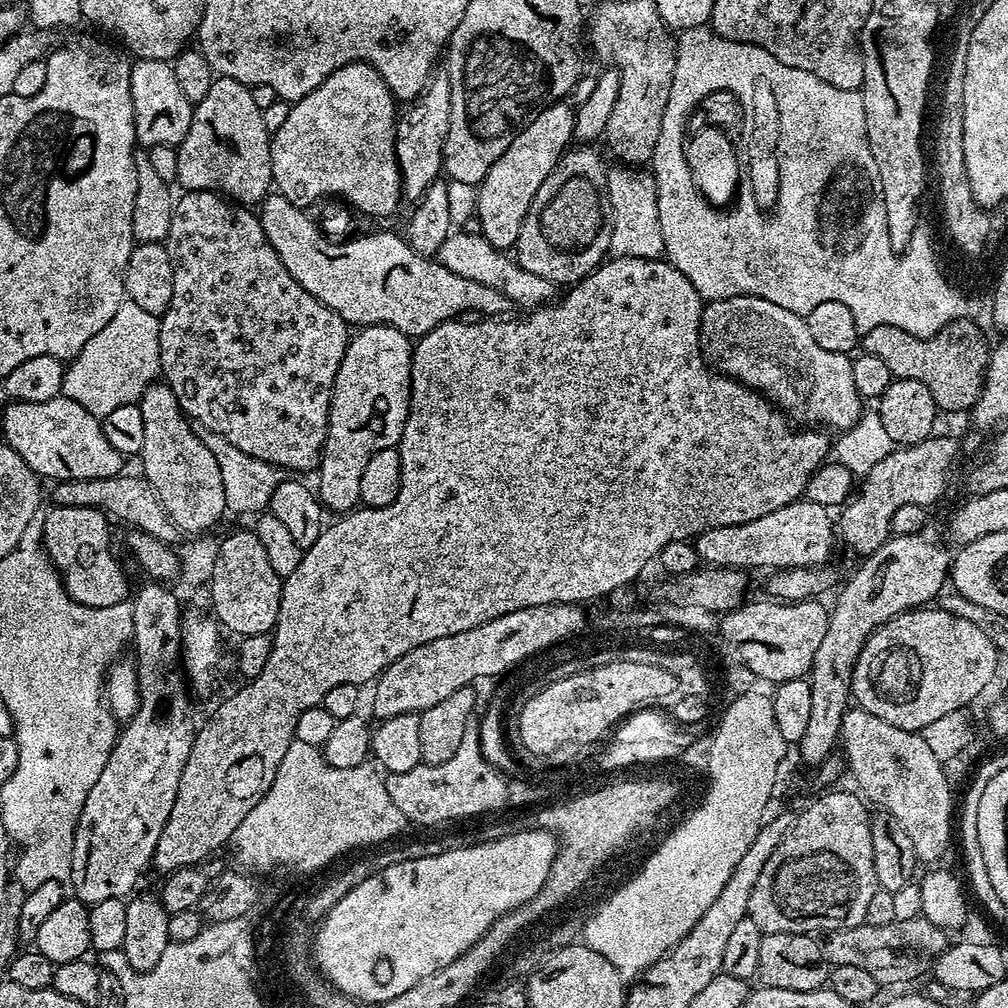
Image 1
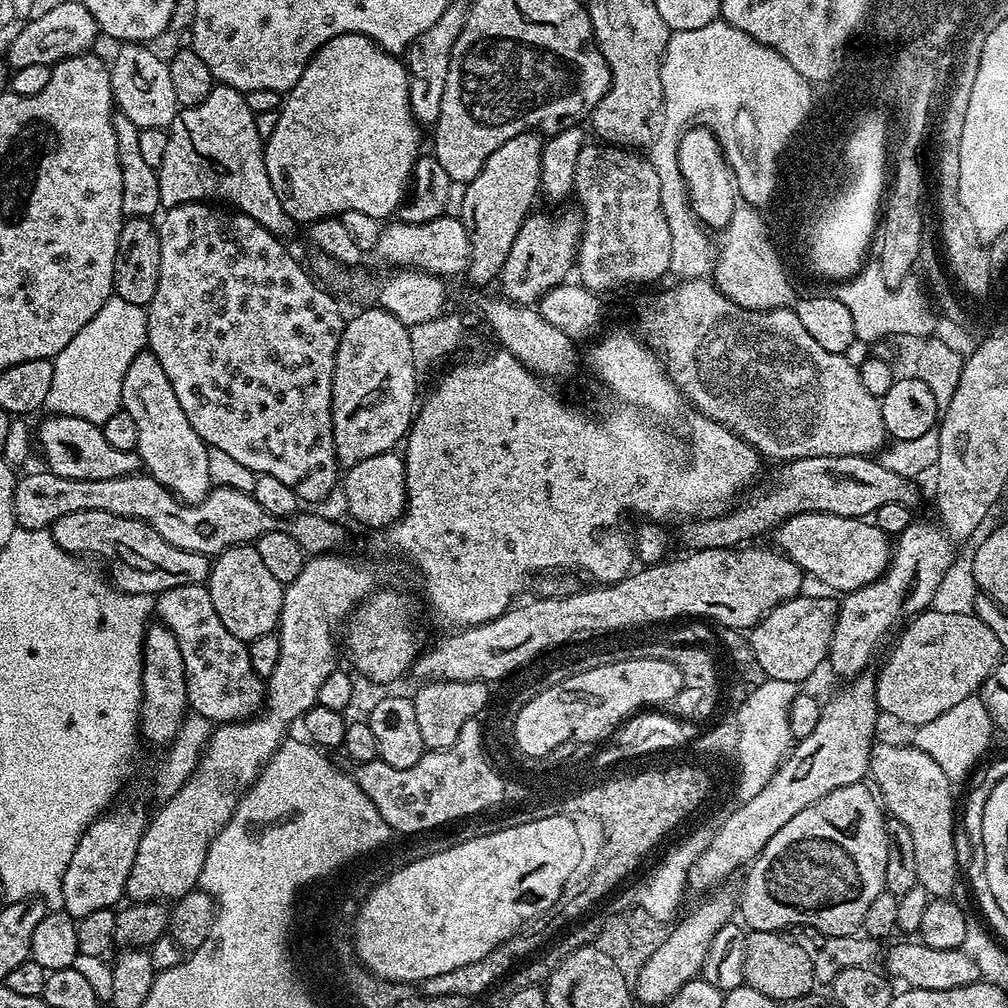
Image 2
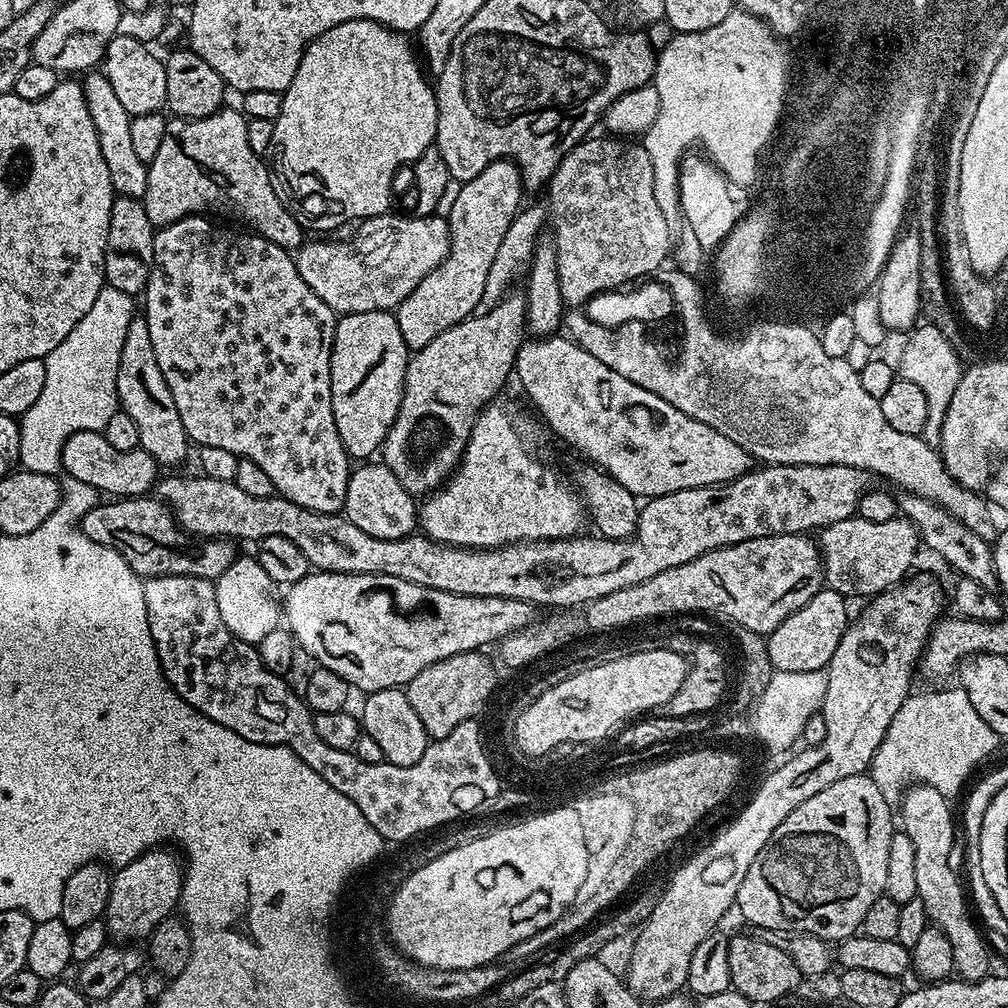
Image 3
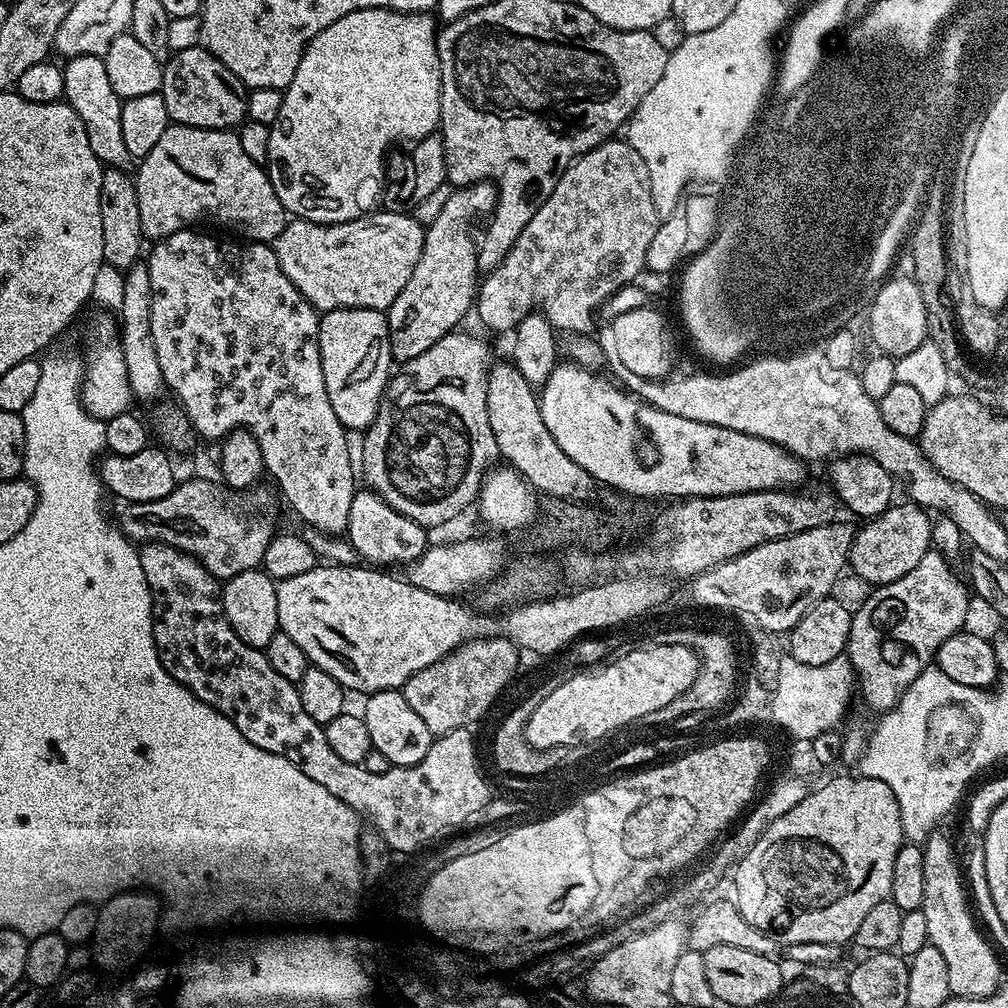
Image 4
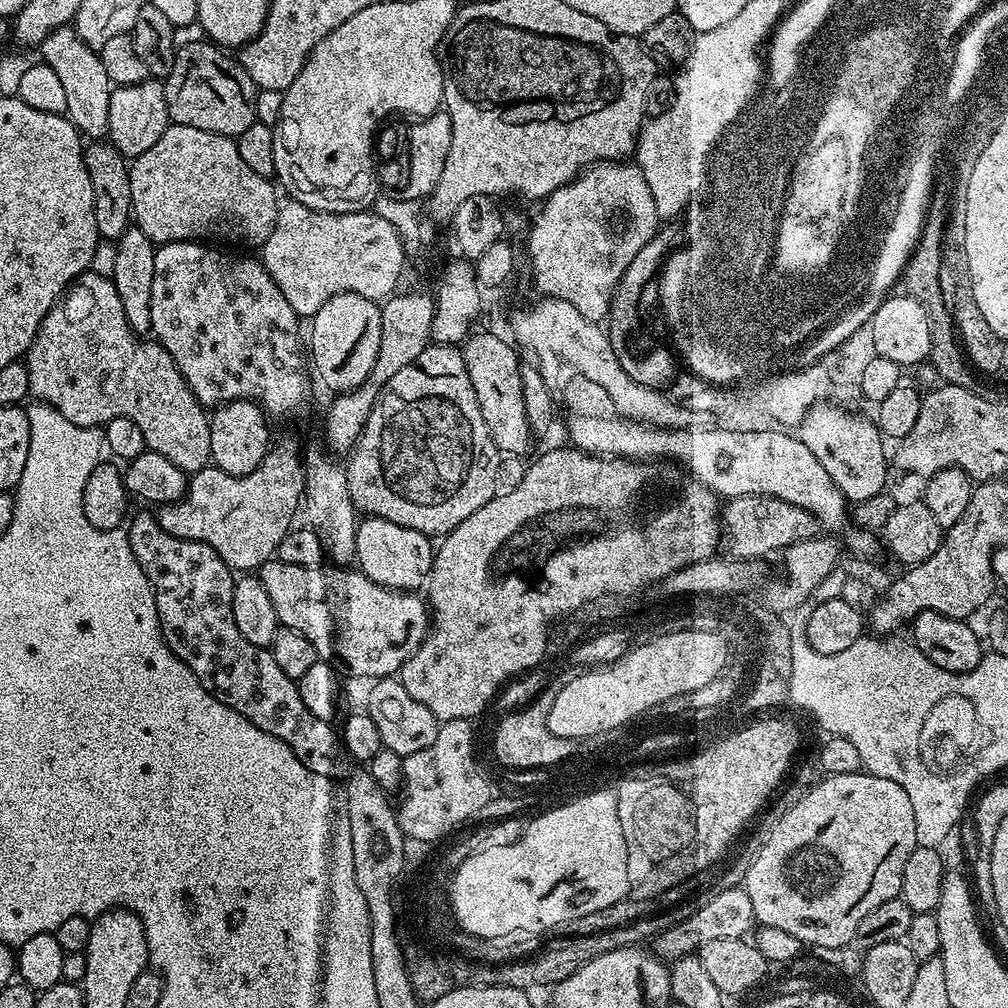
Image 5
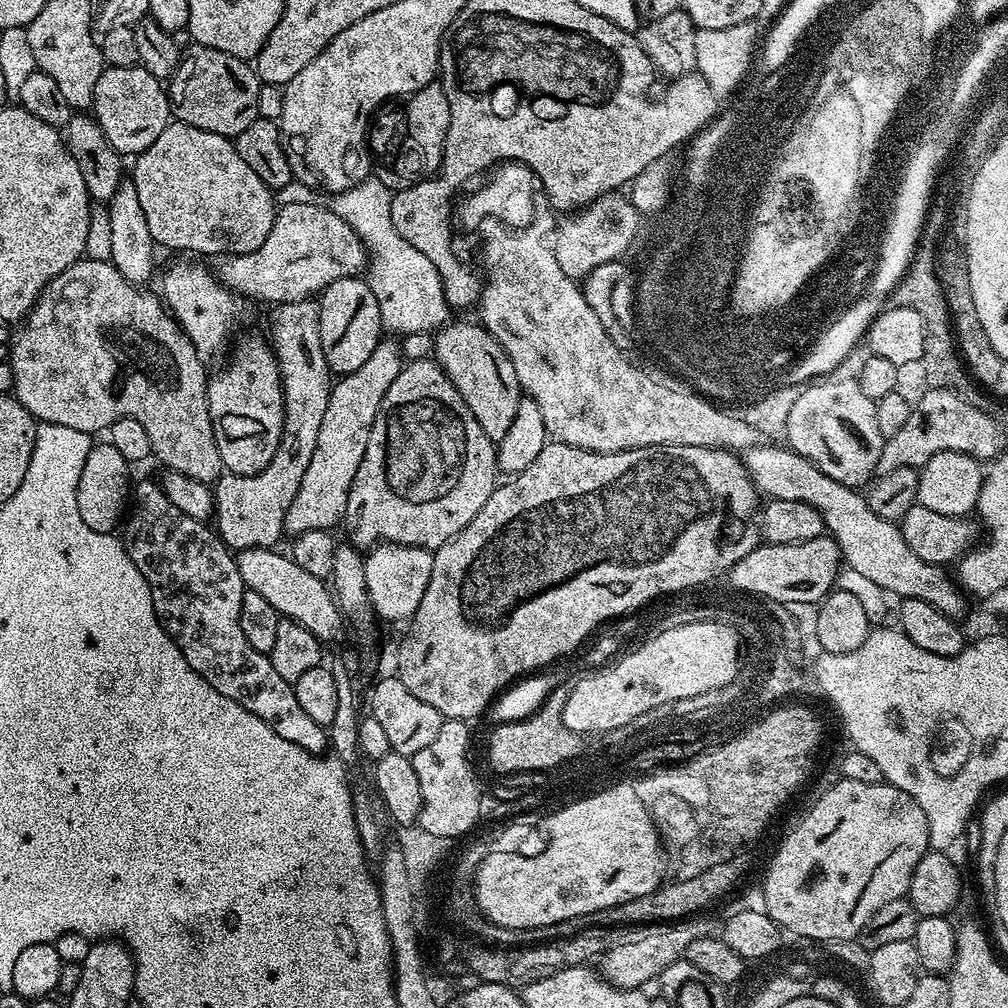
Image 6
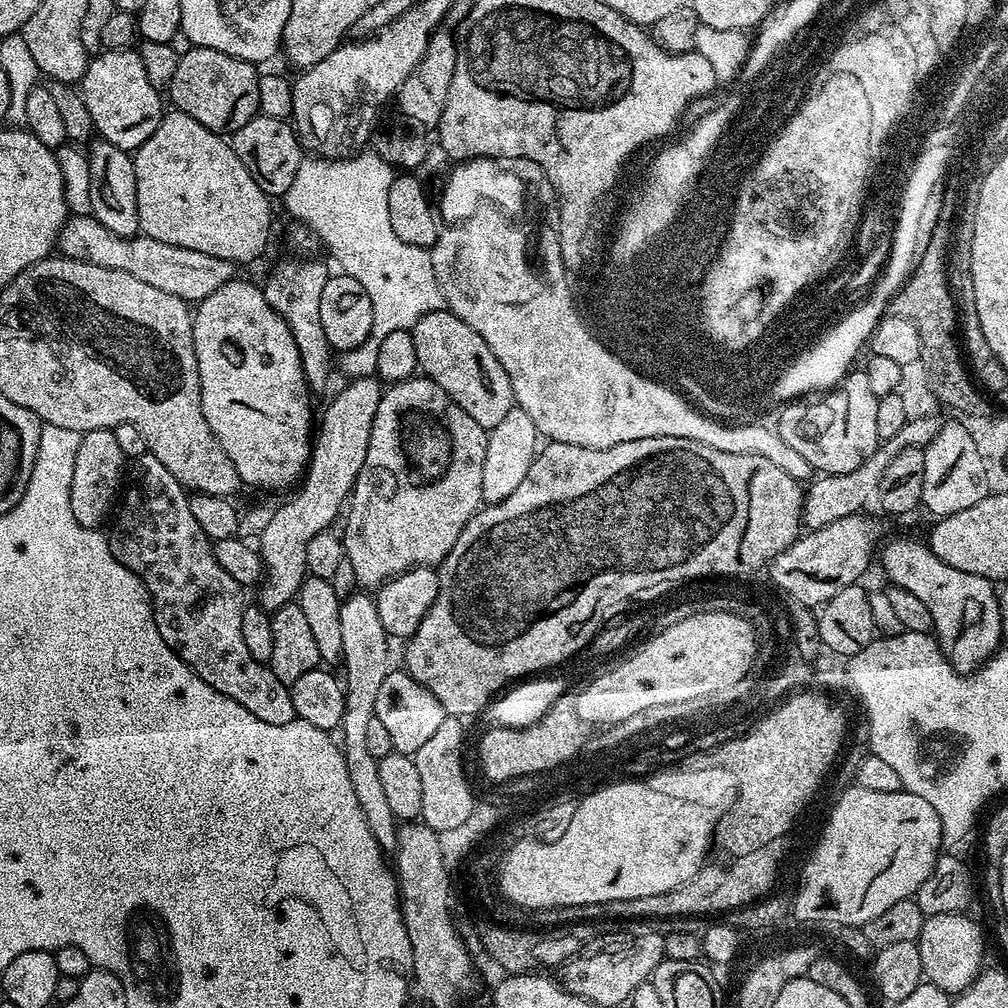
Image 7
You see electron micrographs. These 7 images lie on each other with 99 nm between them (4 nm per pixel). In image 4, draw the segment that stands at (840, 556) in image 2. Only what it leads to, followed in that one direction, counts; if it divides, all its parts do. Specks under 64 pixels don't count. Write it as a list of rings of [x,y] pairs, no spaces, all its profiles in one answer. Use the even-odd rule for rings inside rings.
[[[893,503],[881,516],[873,516],[857,527],[856,537],[848,551],[851,571],[856,571],[868,586],[889,584],[902,578],[902,574],[910,574],[910,570],[914,570],[932,548],[933,523],[933,517],[919,504]]]

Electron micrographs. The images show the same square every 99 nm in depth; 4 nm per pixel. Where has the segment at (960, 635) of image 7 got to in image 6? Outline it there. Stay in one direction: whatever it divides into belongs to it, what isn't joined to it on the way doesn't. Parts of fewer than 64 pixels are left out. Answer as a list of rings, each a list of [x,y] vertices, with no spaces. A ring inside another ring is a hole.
[[[764,442],[748,449],[743,453],[742,459],[752,481],[763,495],[765,492],[765,497],[806,502],[819,510],[827,535],[836,541],[847,567],[858,570],[892,596],[894,594],[897,598],[924,599],[930,606],[951,618],[965,615],[966,596],[958,587],[957,581],[953,577],[951,580],[941,565],[922,562],[922,558],[918,558],[918,554],[914,554],[914,550],[906,546],[899,527],[891,520],[878,518],[878,514],[870,510],[867,495],[822,474],[818,466],[814,466],[787,446],[775,448],[774,445]]]

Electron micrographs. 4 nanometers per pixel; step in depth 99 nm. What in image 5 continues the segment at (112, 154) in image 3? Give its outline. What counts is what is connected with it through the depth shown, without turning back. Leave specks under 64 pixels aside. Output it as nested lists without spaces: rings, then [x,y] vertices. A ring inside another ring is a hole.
[[[65,26],[53,30],[39,44],[38,53],[40,53],[39,59],[48,64],[50,70],[54,70],[54,74],[58,74],[58,79],[62,82],[66,93],[66,115],[72,121],[73,126],[88,138],[107,137],[109,135],[108,127],[110,126],[110,94],[114,85],[106,74],[106,66],[102,66],[99,51],[86,46],[86,42],[82,42],[82,38],[76,33],[75,27]]]

